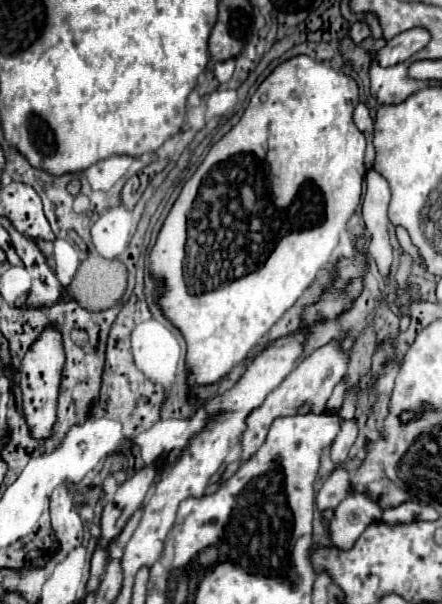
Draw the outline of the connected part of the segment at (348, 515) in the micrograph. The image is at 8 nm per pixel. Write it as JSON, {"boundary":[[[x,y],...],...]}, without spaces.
{"boundary":[[[350,492],[334,510],[334,518],[330,520],[330,542],[340,548],[340,550],[350,550],[354,546],[354,542],[358,540],[358,536],[372,524],[378,522],[382,518],[382,508],[372,500],[366,498],[366,494],[358,494],[358,492]]]}

